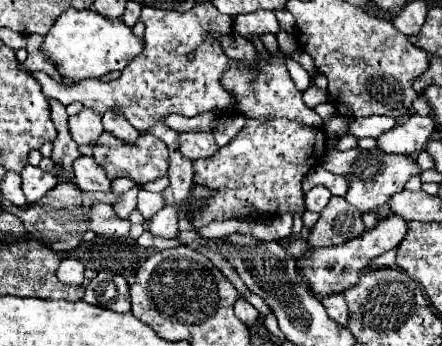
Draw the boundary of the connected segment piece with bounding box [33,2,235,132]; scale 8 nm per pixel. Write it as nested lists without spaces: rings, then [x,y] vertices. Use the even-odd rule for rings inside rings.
[[[199,2],[187,12],[143,8],[141,20],[145,22],[145,48],[135,56],[121,72],[121,78],[113,82],[81,80],[73,86],[63,86],[45,72],[33,72],[43,86],[47,98],[59,100],[63,106],[79,100],[83,106],[103,114],[107,110],[121,110],[125,118],[145,132],[155,122],[161,122],[167,114],[197,116],[201,112],[225,112],[233,108],[233,96],[221,86],[221,74],[231,66],[231,60],[221,52],[217,40],[205,36],[207,30],[227,34],[233,30],[233,18],[217,12],[211,2]],[[189,56],[193,58],[189,60]]]

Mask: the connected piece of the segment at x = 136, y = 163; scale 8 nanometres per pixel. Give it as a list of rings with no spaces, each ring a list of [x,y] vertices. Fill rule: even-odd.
[[[103,132],[99,136],[95,148],[93,148],[93,158],[95,158],[95,162],[99,166],[103,166],[107,170],[107,176],[111,180],[125,176],[125,178],[131,178],[131,180],[135,180],[139,184],[145,184],[145,182],[151,182],[151,180],[157,180],[157,178],[165,176],[167,174],[167,164],[169,164],[167,146],[159,138],[155,138],[151,134],[141,134],[137,138],[137,142],[125,144],[123,140],[113,138],[113,134]]]

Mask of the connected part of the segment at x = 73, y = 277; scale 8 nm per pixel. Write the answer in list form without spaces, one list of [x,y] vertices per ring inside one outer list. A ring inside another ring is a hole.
[[[65,258],[65,260],[61,260],[61,264],[57,268],[57,278],[63,284],[83,284],[83,270],[85,270],[85,266],[79,260]]]

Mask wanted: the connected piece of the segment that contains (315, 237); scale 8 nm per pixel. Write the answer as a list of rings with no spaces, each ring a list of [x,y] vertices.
[[[333,196],[323,208],[317,224],[311,228],[307,244],[313,248],[337,246],[365,232],[361,212],[347,204],[345,198]]]

